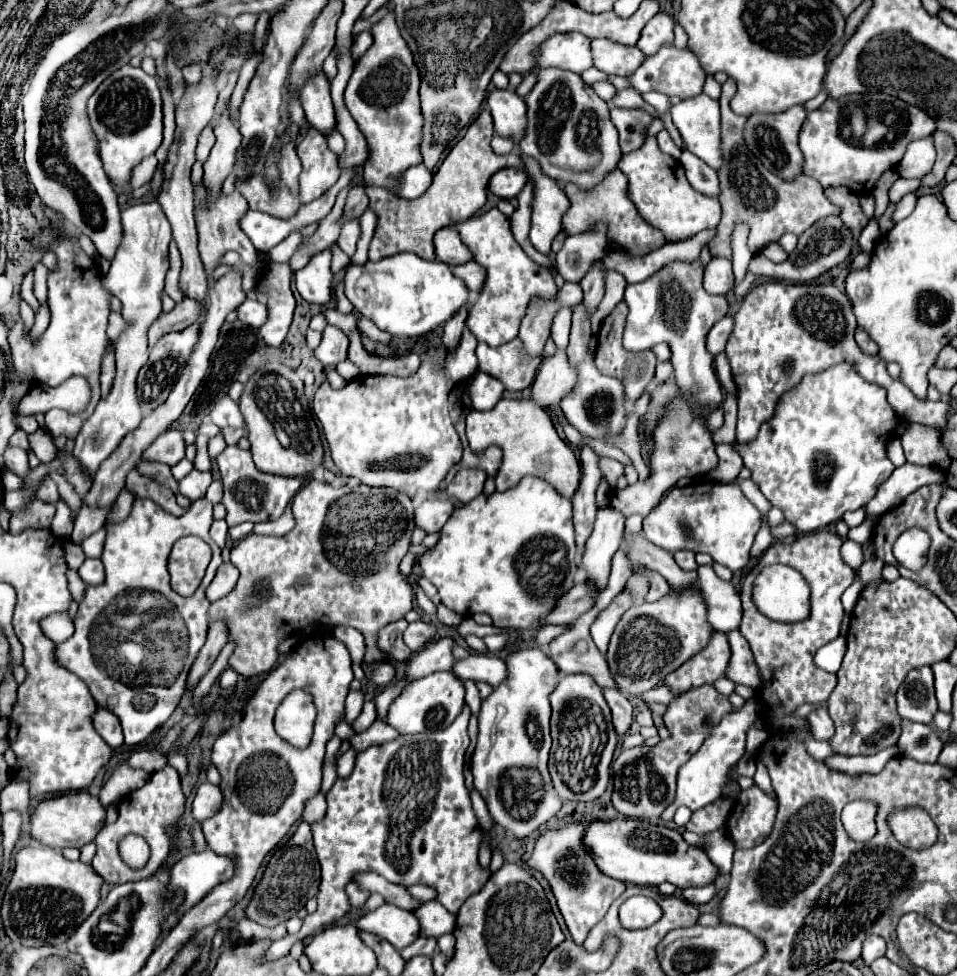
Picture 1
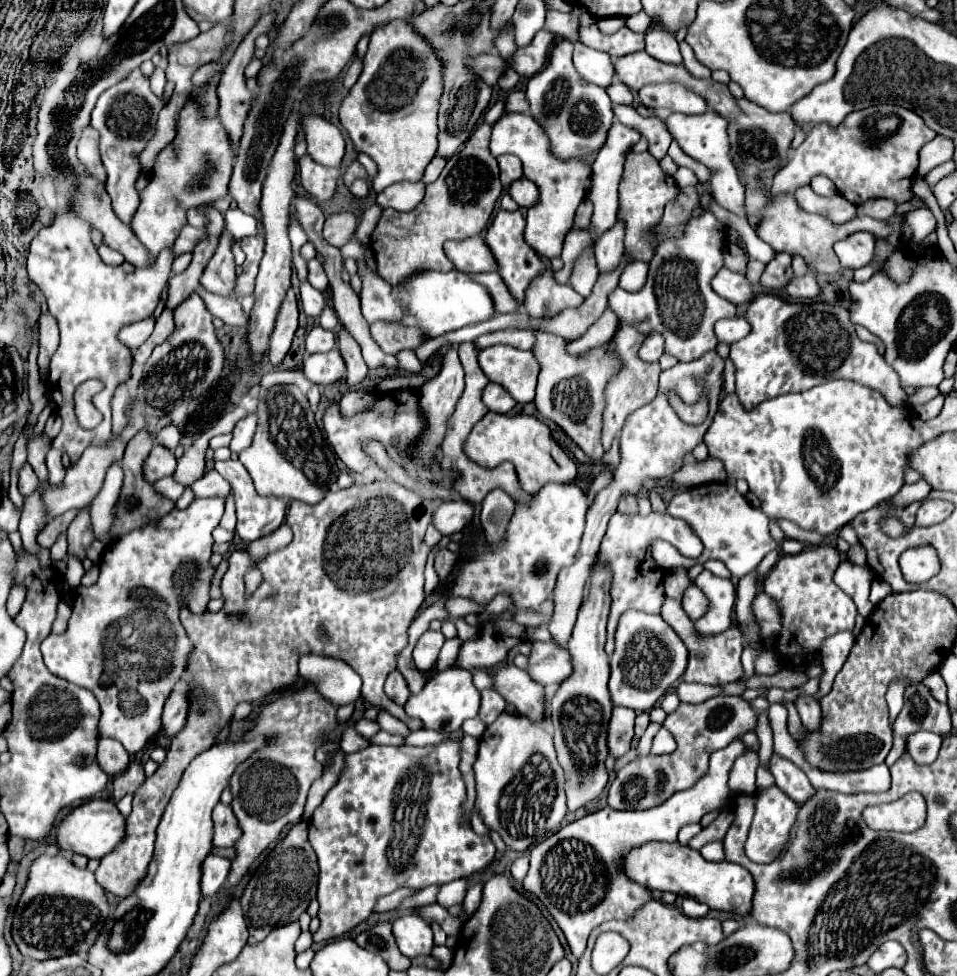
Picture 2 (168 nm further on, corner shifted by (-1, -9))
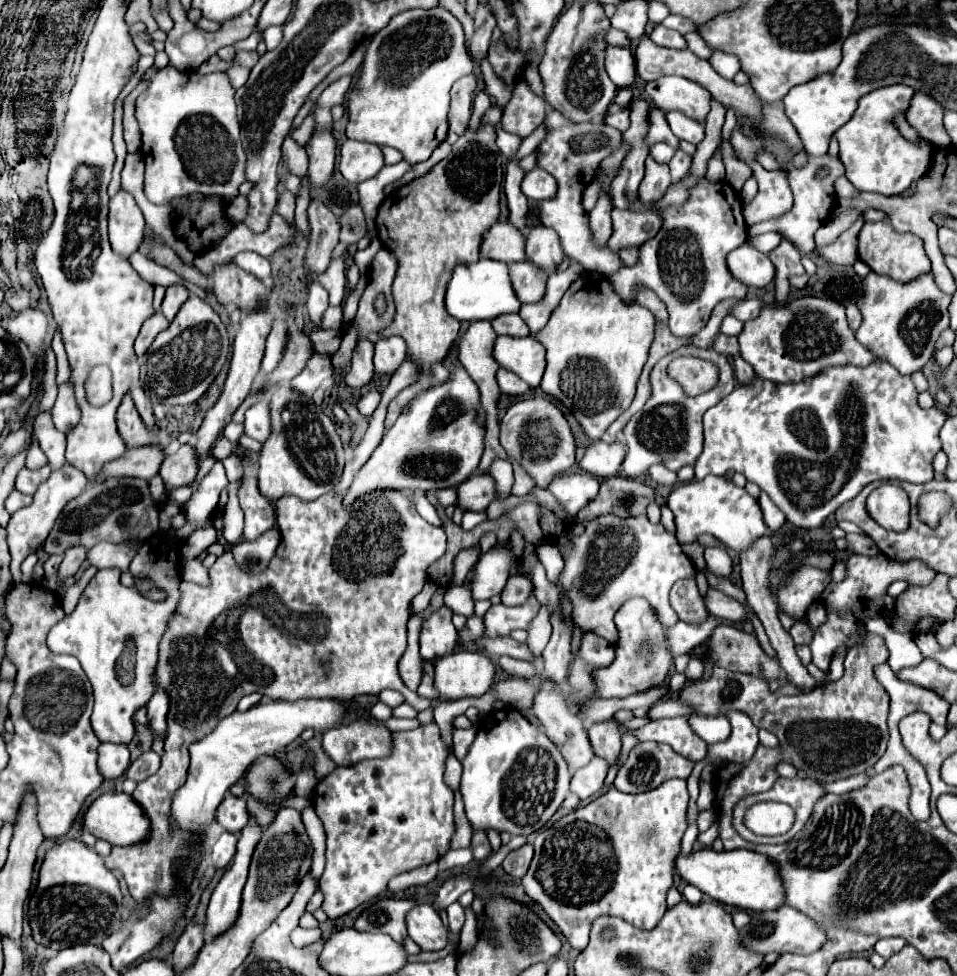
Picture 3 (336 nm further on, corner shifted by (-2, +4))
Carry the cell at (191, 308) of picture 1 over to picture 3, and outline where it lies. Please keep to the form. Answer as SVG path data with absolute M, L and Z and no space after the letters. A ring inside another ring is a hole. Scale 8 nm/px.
M156 312L154 316L150 316L150 318L142 324L142 330L140 330L140 334L138 334L136 342L134 342L134 352L136 352L136 356L142 356L142 354L150 348L150 344L152 344L154 338L158 336L158 332L166 330L168 326L170 326L170 322L164 318L162 312Z

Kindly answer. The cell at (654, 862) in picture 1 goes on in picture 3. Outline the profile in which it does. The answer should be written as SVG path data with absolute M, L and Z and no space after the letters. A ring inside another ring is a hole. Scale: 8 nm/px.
M710 848L692 852L690 856L676 858L676 872L692 886L700 888L706 896L716 902L738 906L744 910L764 912L784 906L784 884L776 864L758 852L752 850L732 850L732 852L714 852Z

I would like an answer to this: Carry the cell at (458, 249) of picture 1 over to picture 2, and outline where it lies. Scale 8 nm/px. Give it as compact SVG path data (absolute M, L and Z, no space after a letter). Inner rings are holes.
M481 235L463 239L463 241L447 241L443 249L445 249L445 255L451 257L451 263L455 265L455 269L467 275L497 269L497 263Z

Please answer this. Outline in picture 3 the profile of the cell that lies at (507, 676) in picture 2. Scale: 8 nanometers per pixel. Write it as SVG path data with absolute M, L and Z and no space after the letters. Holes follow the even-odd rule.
M544 682L542 684L542 690L536 694L534 698L534 708L532 708L534 716L542 722L544 726L544 732L546 736L556 744L556 748L560 750L560 754L564 756L570 772L586 766L592 758L594 758L594 750L590 746L590 740L588 740L588 734L582 726L582 722L570 712L566 700L564 700L564 694L552 684L552 682Z

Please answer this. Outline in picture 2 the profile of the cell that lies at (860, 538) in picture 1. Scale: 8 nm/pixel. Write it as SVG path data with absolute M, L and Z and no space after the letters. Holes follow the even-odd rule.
M855 543L855 545L849 549L849 553L847 553L847 559L849 559L851 563L865 565L865 555L867 555L867 551L863 551L863 543Z

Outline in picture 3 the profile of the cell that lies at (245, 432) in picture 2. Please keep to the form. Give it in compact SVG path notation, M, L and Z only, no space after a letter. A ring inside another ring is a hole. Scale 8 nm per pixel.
M258 402L256 406L246 410L246 434L252 436L258 442L264 442L272 430L270 424L270 410L268 410L268 402Z

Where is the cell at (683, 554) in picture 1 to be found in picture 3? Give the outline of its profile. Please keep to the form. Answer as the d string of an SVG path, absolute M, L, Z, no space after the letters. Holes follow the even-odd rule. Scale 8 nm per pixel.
M696 580L676 582L670 590L670 604L682 622L692 622L694 626L710 616L704 606L704 598L698 592Z

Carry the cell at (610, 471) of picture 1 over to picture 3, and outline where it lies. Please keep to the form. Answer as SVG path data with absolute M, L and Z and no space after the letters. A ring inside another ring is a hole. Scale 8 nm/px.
M612 476L600 486L600 494L576 514L576 518L594 518L602 514L616 514L618 518L644 516L650 502L654 502L654 488L638 478Z

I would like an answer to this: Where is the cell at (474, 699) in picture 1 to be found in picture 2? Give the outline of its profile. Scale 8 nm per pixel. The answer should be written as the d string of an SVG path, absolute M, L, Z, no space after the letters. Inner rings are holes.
M475 717L475 719L467 719L461 729L463 729L465 735L471 735L471 737L479 739L483 735L483 731L485 731L485 723L479 717Z

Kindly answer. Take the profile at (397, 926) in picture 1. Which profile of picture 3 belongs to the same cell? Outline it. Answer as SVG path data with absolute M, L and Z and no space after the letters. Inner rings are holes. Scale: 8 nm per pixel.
M418 904L408 912L408 936L426 952L438 952L448 944L448 930L430 904Z

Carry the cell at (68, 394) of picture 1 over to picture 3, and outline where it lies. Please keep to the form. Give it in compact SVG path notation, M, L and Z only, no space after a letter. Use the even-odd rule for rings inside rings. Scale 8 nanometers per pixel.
M96 366L90 372L90 378L86 382L86 392L90 404L102 406L112 398L112 386L110 386L110 370L106 366Z

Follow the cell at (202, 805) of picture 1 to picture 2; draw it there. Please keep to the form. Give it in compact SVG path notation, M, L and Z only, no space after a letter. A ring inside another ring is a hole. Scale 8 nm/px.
M217 803L213 811L213 845L215 847L233 847L233 843L239 839L239 825L229 805Z

